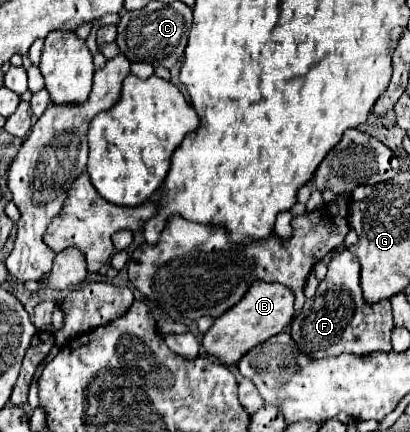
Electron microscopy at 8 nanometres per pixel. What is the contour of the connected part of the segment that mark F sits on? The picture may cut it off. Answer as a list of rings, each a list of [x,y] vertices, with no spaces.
[[[342,249],[328,263],[326,279],[318,285],[314,299],[306,301],[302,313],[292,321],[290,335],[302,353],[322,359],[340,353],[370,355],[374,351],[390,351],[392,327],[390,301],[370,305],[362,299],[358,259],[348,249]]]

